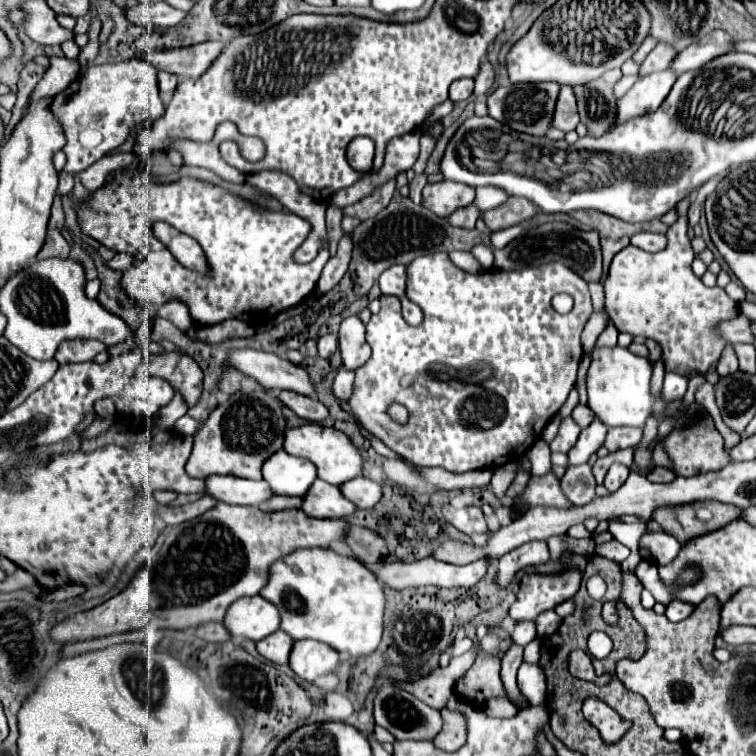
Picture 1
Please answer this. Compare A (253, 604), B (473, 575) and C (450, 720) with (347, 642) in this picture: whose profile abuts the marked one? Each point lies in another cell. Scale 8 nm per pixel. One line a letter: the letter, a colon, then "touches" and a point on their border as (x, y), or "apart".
A: touches (276, 607)
B: touches (377, 578)
C: apart

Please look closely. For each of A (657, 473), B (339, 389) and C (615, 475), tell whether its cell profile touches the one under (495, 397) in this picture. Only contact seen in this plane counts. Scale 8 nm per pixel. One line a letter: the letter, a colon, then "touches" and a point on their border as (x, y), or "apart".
A: apart
B: touches (352, 385)
C: apart

